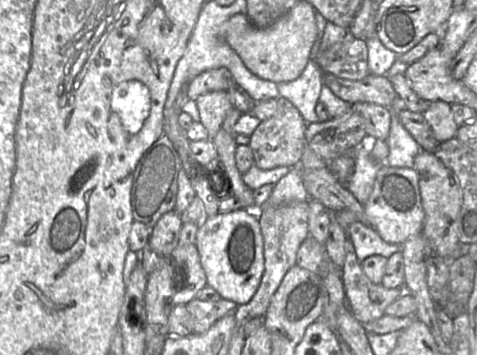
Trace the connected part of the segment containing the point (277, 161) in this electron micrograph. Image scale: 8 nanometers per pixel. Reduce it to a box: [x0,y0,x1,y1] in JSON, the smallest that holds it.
[249,97,307,170]

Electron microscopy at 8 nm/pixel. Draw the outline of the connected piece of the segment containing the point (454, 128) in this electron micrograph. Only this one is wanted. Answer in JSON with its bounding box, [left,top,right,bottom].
[423,100,460,144]

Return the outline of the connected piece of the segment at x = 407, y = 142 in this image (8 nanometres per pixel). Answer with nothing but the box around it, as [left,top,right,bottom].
[386,96,421,168]

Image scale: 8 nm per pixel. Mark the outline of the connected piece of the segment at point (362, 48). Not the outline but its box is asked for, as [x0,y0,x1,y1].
[317,39,370,80]

